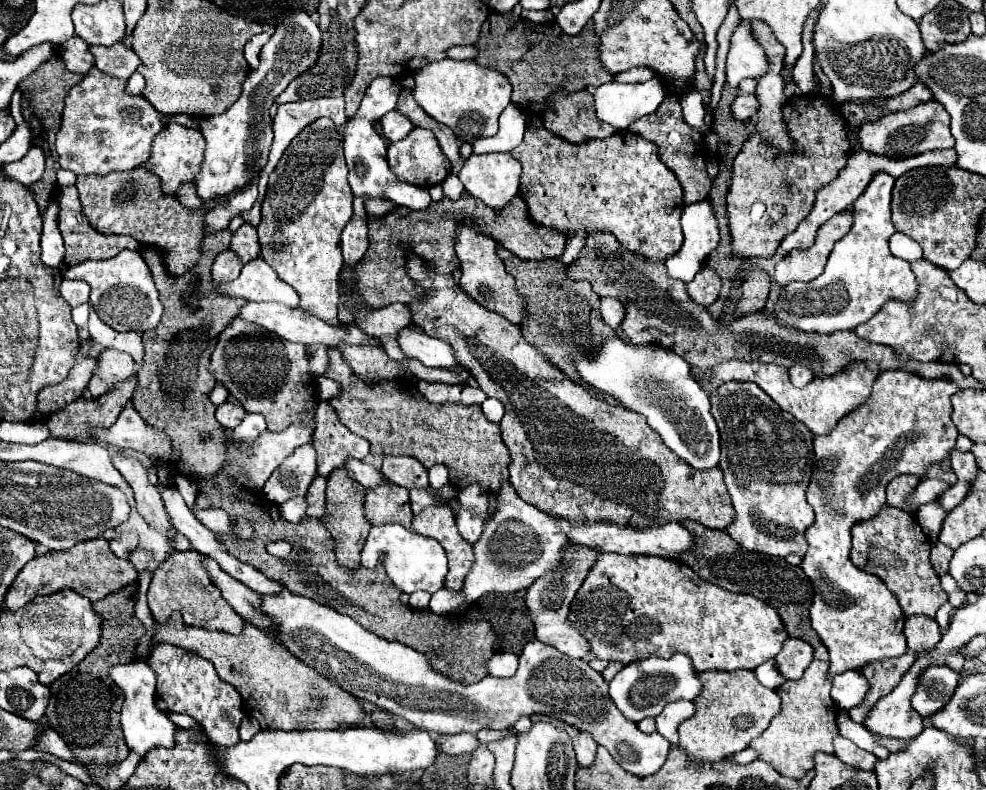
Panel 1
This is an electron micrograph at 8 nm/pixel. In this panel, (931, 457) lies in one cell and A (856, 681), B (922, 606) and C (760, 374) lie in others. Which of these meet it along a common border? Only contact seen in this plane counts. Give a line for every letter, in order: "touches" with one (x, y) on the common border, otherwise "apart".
A: touches (844, 672)
B: touches (869, 571)
C: touches (852, 410)

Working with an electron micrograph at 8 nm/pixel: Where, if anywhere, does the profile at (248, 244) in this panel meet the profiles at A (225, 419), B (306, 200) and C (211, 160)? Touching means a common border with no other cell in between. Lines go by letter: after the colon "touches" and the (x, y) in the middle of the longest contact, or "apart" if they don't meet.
A: apart
B: touches (258, 241)
C: apart

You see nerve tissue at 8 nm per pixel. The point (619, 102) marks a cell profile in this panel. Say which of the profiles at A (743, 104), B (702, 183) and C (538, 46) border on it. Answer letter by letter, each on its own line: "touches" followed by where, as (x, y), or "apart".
A: apart
B: touches (647, 114)
C: touches (605, 83)

